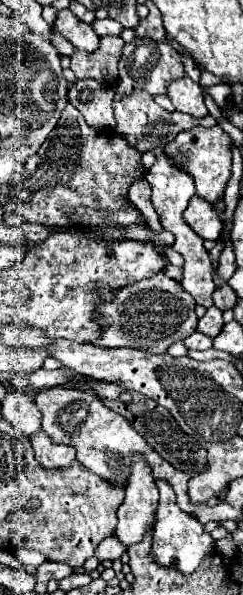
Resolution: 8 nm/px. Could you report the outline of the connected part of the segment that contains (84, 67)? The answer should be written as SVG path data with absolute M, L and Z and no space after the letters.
M104 36L100 38L100 48L96 52L74 52L70 58L70 70L78 80L94 78L104 84L114 84L118 76L116 64L120 60L124 44L126 42L120 36Z

